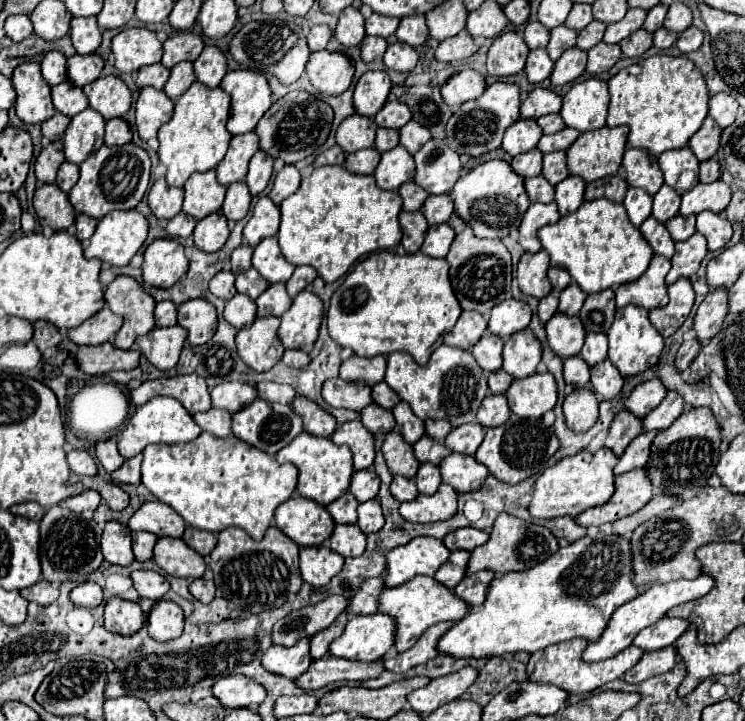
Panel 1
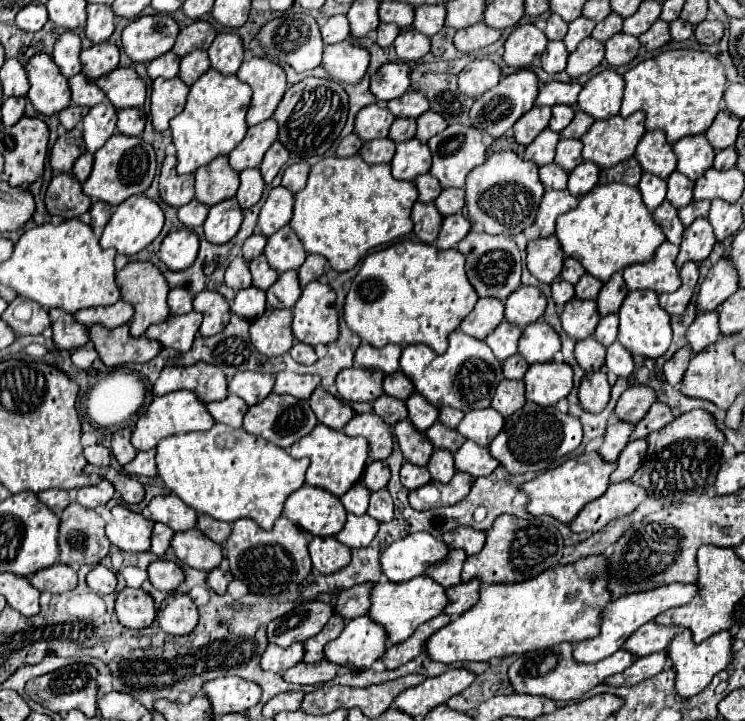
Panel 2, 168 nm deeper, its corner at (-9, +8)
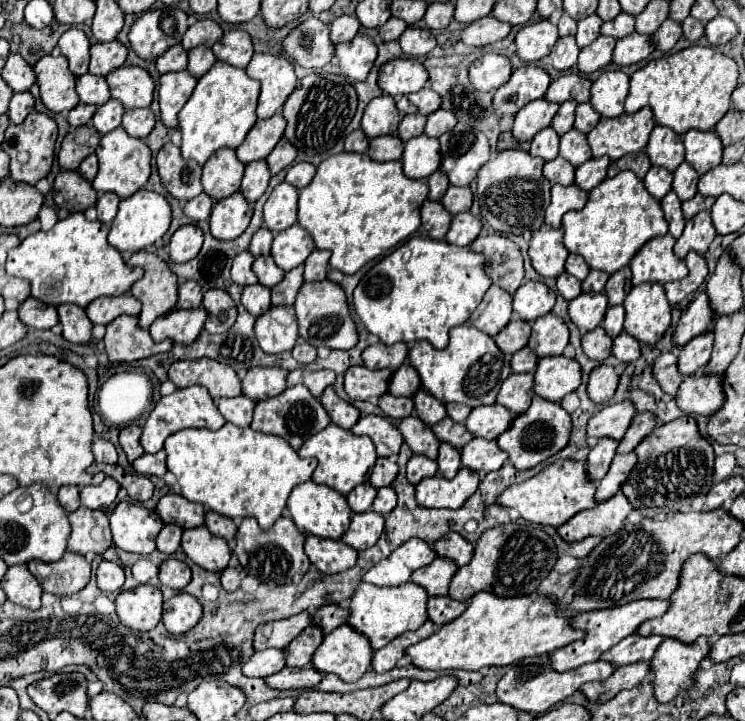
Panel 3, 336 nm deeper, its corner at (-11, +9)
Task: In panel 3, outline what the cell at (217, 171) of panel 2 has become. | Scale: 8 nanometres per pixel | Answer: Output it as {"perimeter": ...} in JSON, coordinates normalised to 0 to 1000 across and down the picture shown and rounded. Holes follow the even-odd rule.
{"perimeter":[[[294,207],[272,229],[272,262],[286,276],[302,276],[321,265],[329,229],[318,221],[313,207]]]}

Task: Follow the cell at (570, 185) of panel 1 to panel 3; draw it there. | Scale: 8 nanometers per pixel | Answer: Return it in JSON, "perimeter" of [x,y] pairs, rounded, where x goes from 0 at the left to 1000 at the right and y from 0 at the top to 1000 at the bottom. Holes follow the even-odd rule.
{"perimeter":[[[815,218],[785,223],[783,229],[774,232],[772,257],[777,257],[785,265],[793,265],[799,257],[804,257],[815,245],[815,232],[817,232],[817,221]]]}

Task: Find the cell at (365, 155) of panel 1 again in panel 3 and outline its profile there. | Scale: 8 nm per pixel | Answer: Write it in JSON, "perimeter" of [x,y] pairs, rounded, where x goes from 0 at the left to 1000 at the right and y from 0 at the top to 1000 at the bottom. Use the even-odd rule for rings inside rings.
{"perimeter":[[[514,187],[514,190],[503,190],[495,196],[495,207],[493,207],[495,218],[503,223],[528,223],[528,221],[538,221],[541,212],[541,196],[530,187]]]}

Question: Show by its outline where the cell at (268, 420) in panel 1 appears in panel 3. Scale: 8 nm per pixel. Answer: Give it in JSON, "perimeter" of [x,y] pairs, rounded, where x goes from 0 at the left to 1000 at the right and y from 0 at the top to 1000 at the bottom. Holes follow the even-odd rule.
{"perimeter":[[[396,534],[396,537],[385,537],[372,551],[348,556],[342,564],[342,578],[340,578],[337,595],[350,598],[350,601],[374,603],[399,626],[415,606],[420,606],[423,601],[436,595],[442,587],[444,587],[444,581],[442,581],[439,570],[434,567],[431,556],[426,551],[420,551],[409,534]]]}

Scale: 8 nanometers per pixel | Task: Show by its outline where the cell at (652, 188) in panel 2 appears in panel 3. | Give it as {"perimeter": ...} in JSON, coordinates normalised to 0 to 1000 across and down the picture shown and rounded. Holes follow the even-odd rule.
{"perimeter":[[[879,229],[866,243],[866,259],[879,276],[890,276],[901,265],[901,251],[903,251],[903,240]]]}

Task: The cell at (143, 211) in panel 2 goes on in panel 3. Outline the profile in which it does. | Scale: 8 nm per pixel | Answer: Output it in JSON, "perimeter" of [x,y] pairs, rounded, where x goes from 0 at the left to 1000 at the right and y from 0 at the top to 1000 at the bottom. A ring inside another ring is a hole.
{"perimeter":[[[187,262],[184,268],[179,268],[176,273],[165,276],[160,282],[160,295],[149,309],[149,320],[146,320],[146,337],[157,345],[157,348],[189,348],[197,345],[200,340],[205,340],[208,334],[213,334],[230,309],[230,284],[221,279],[219,270],[208,268],[208,265],[197,265],[197,262]]]}

